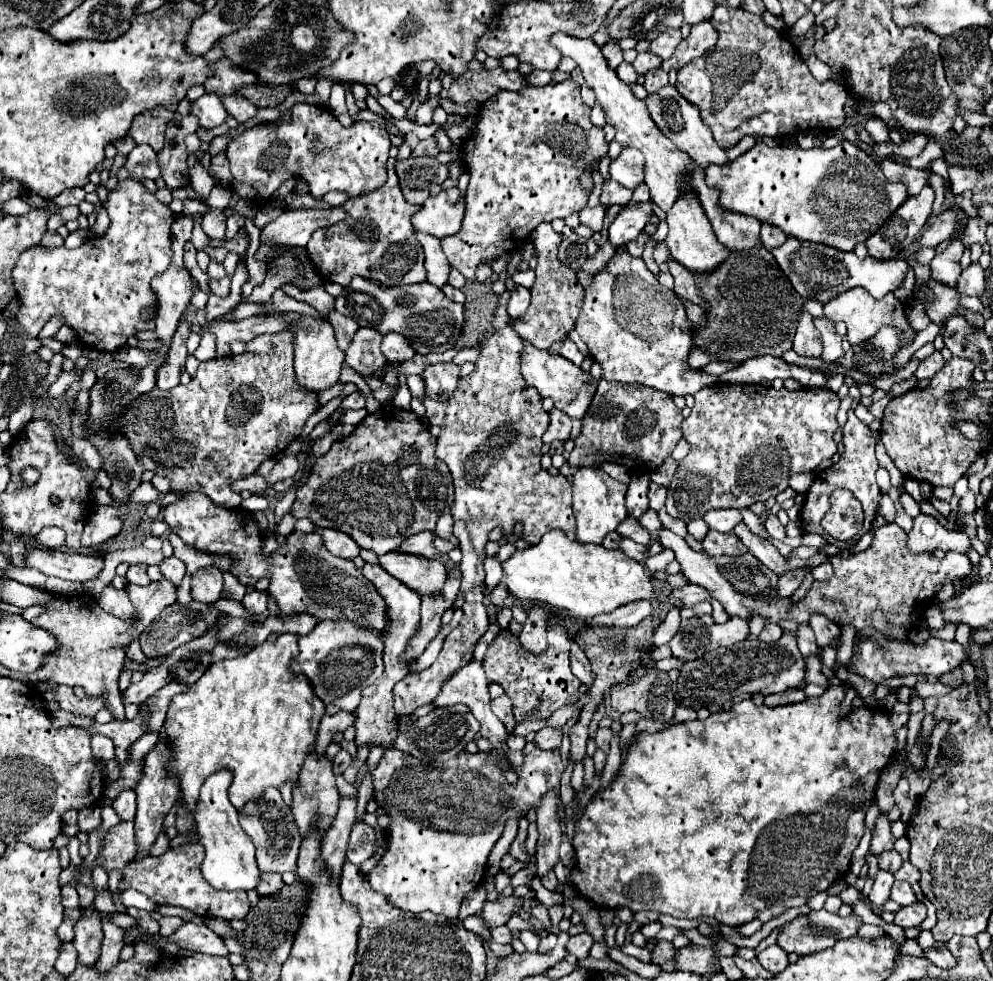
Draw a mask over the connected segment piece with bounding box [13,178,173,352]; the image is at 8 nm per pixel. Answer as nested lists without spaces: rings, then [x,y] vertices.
[[[133,178],[119,182],[117,188],[109,192],[103,206],[111,218],[111,226],[103,236],[93,236],[75,250],[69,250],[65,246],[47,248],[39,244],[25,250],[19,256],[13,270],[17,298],[21,300],[17,322],[21,324],[27,336],[38,338],[39,332],[53,314],[63,314],[65,324],[77,332],[77,336],[81,338],[79,342],[83,346],[101,352],[113,352],[125,346],[127,340],[137,332],[155,328],[157,302],[149,288],[149,282],[153,276],[163,274],[171,262],[173,250],[171,250],[169,228],[173,224],[173,212],[159,200],[155,200],[155,196],[147,192],[141,182],[135,182]]]

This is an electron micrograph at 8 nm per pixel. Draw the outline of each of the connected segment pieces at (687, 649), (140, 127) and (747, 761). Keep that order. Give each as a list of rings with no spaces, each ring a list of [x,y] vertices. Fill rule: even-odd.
[[[693,616],[689,620],[681,620],[681,626],[669,644],[675,658],[689,662],[720,646],[731,648],[735,642],[741,642],[747,636],[749,622],[745,618],[733,616],[725,624],[705,626],[697,616]]]
[[[157,108],[151,114],[141,114],[133,120],[129,136],[137,144],[149,144],[155,152],[159,152],[163,148],[163,136],[169,120],[171,112],[167,112],[165,108]]]
[[[831,686],[819,698],[805,698],[799,704],[787,704],[777,708],[755,706],[753,700],[741,700],[731,710],[711,714],[703,722],[693,720],[671,724],[669,728],[663,728],[655,734],[643,732],[639,734],[639,738],[633,738],[619,776],[615,776],[601,794],[595,794],[591,798],[583,818],[579,820],[573,836],[573,848],[577,854],[577,866],[571,872],[573,886],[599,908],[655,908],[653,912],[669,914],[673,918],[715,918],[719,924],[725,926],[741,926],[755,918],[759,918],[761,922],[769,922],[771,918],[783,914],[793,906],[803,906],[813,894],[827,890],[835,882],[835,872],[837,880],[841,880],[849,872],[853,850],[859,846],[859,840],[865,834],[863,818],[875,800],[879,776],[897,750],[895,730],[885,712],[871,712],[869,708],[861,706],[841,718],[843,698],[845,688]]]

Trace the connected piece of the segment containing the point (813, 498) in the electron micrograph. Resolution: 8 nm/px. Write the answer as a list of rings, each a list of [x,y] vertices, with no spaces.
[[[849,410],[847,416],[849,416],[849,418],[847,418],[847,424],[843,426],[843,446],[845,446],[845,450],[843,450],[843,454],[841,454],[841,460],[835,462],[833,466],[829,466],[827,470],[815,474],[815,482],[813,482],[813,486],[807,490],[805,504],[803,504],[803,508],[801,508],[801,530],[803,530],[803,532],[817,532],[817,534],[825,536],[827,540],[829,540],[829,536],[827,536],[827,534],[823,532],[823,528],[821,528],[821,518],[825,516],[827,500],[829,500],[829,496],[831,496],[833,490],[837,490],[837,488],[847,488],[847,490],[851,490],[851,492],[857,496],[857,500],[861,500],[861,504],[863,504],[865,522],[863,522],[861,532],[857,534],[855,540],[859,540],[865,532],[869,532],[871,520],[873,520],[873,516],[877,514],[877,504],[879,504],[879,496],[881,496],[879,486],[877,486],[877,482],[875,482],[875,472],[877,472],[877,468],[879,468],[877,458],[875,458],[875,438],[871,436],[869,426],[865,426],[865,424],[853,414],[853,410]]]

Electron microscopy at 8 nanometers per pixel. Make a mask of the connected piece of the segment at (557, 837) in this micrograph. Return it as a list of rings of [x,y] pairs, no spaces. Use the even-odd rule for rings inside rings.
[[[553,790],[543,796],[541,806],[537,810],[537,878],[543,878],[547,872],[555,868],[559,862],[559,842],[561,842],[561,820],[557,818],[557,796]]]

